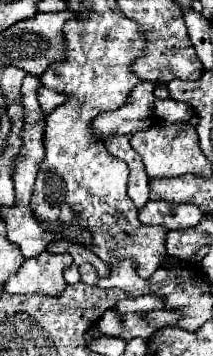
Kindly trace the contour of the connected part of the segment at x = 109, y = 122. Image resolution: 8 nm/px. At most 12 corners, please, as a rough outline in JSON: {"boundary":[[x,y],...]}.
{"boundary":[[141,81],[119,111],[93,121],[95,135],[131,135],[157,121],[153,83]]}

